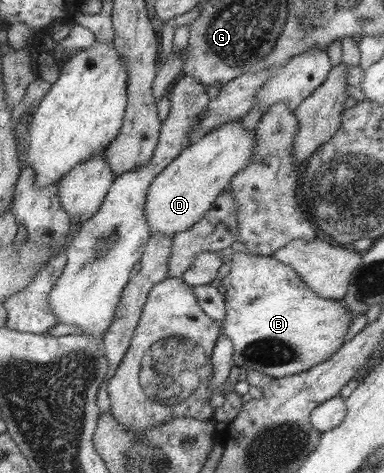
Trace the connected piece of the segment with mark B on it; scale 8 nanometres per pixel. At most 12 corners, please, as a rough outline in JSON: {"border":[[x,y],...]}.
{"border":[[236,249],[220,279],[232,362],[325,361],[352,316],[290,266]]}

